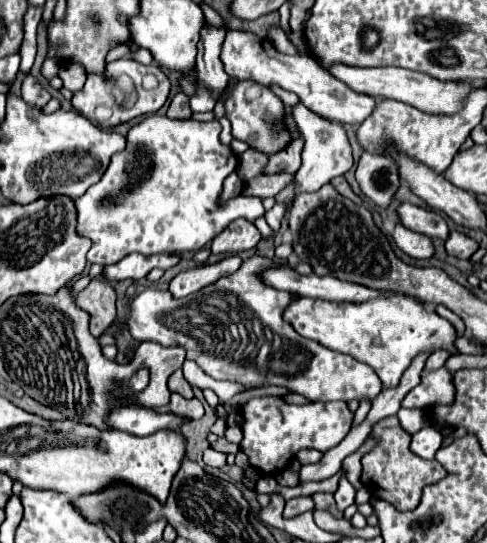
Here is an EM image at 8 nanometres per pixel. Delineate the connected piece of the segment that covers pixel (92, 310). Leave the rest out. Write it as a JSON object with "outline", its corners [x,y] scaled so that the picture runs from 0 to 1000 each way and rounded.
{"outline":[[[189,516],[152,556],[160,567],[185,578],[185,615],[197,622],[214,615],[238,586],[238,538],[218,516]]]}

